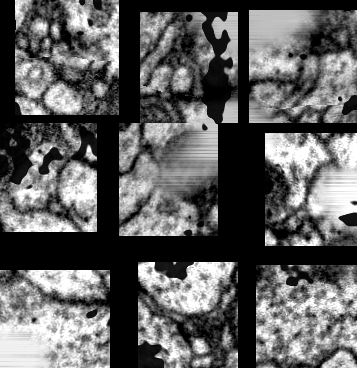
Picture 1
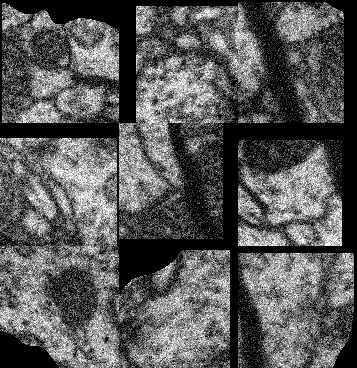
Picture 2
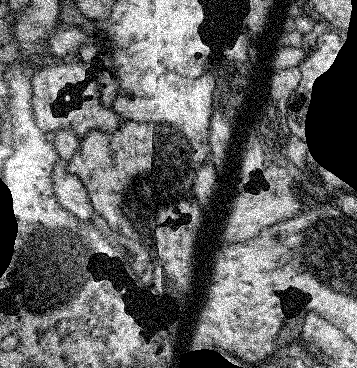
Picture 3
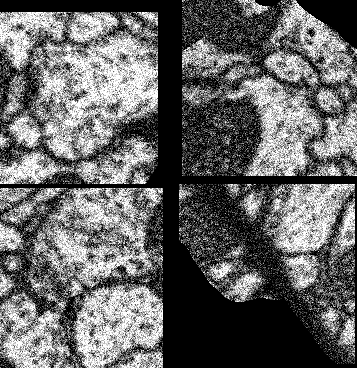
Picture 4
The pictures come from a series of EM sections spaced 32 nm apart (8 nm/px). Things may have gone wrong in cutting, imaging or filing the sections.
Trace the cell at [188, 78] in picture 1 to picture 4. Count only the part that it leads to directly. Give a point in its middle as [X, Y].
[24, 131]

